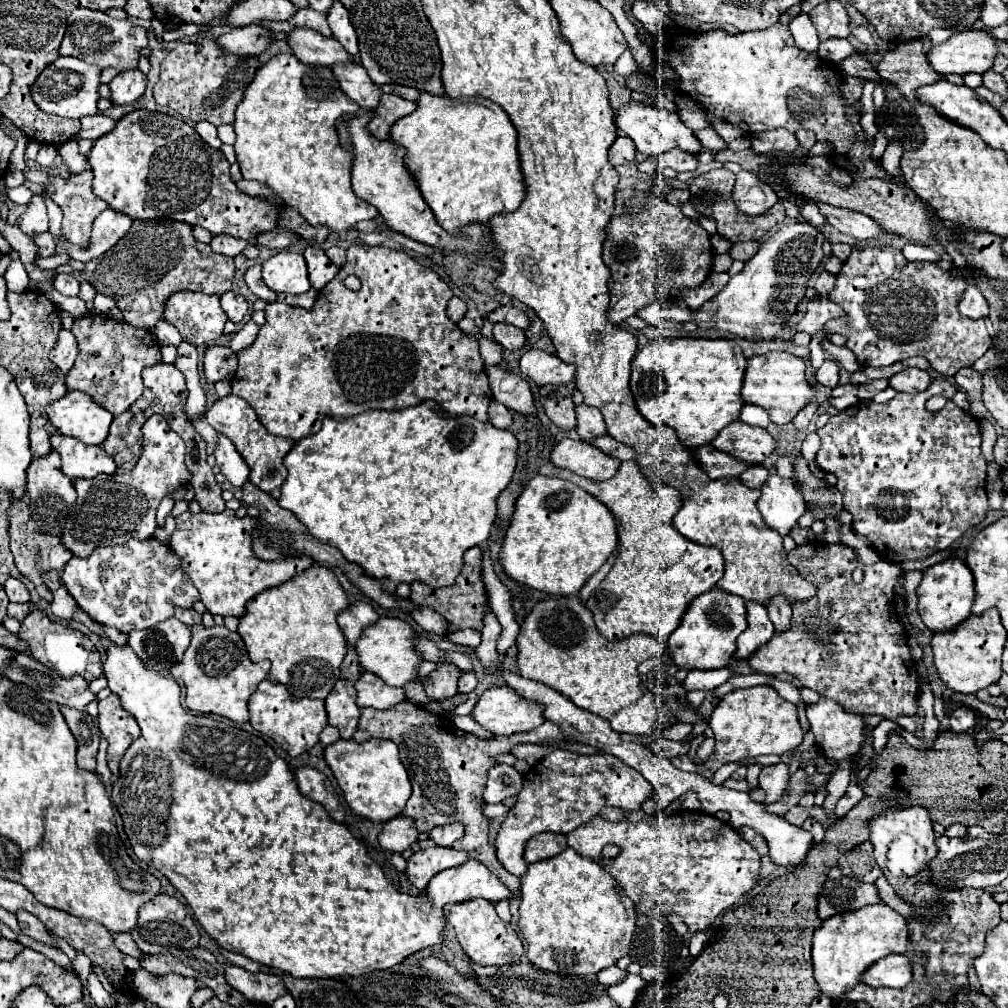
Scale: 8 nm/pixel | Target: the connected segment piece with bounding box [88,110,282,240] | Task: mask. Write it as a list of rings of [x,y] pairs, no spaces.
[[[134,110],[122,116],[116,122],[114,130],[110,130],[108,134],[100,136],[94,142],[88,162],[94,172],[94,194],[106,200],[110,208],[128,214],[132,220],[172,218],[186,222],[190,226],[202,226],[214,236],[228,234],[244,240],[254,238],[272,228],[278,228],[278,216],[282,208],[240,192],[236,184],[230,180],[230,172],[228,172],[230,164],[226,162],[224,154],[220,150],[212,150],[190,124],[170,114]]]

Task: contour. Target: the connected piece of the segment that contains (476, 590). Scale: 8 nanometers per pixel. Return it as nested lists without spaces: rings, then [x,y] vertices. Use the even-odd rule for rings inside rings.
[[[472,548],[464,554],[464,566],[460,570],[460,574],[456,576],[456,584],[448,586],[448,588],[430,588],[428,584],[422,582],[412,582],[412,592],[410,598],[414,604],[422,604],[428,606],[432,610],[436,610],[446,622],[448,622],[448,630],[456,632],[456,630],[464,630],[464,628],[474,628],[474,630],[482,630],[482,618],[488,610],[488,596],[486,596],[486,586],[480,580],[480,570],[482,570],[482,550],[480,548]]]

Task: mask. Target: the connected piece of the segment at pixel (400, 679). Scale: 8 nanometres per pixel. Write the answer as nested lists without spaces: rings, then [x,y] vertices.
[[[382,616],[374,624],[366,626],[362,632],[364,634],[360,634],[360,638],[356,640],[356,654],[362,670],[376,674],[388,686],[404,686],[408,680],[418,680],[416,668],[422,662],[422,658],[414,650],[414,642],[418,634],[406,620]]]

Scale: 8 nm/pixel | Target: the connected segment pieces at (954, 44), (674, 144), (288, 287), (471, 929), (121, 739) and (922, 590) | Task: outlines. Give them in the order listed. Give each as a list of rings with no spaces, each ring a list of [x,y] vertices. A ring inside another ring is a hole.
[[[966,30],[950,36],[944,44],[932,46],[926,54],[930,66],[938,74],[968,74],[986,72],[992,68],[992,60],[998,48],[990,32]]]
[[[628,102],[624,108],[618,110],[616,116],[616,126],[620,128],[622,134],[626,134],[638,152],[652,156],[652,158],[660,158],[664,152],[672,150],[672,148],[680,148],[688,154],[700,154],[702,146],[698,142],[698,138],[694,136],[694,132],[690,128],[686,128],[676,112],[664,112],[656,106],[642,106],[638,102]]]
[[[282,250],[262,264],[262,280],[274,292],[302,294],[310,290],[306,260],[290,250]]]
[[[485,899],[448,904],[443,908],[447,921],[456,930],[456,938],[466,956],[478,966],[504,966],[518,962],[524,954],[524,946],[510,924],[504,924],[496,914],[494,903]]]
[[[116,694],[98,700],[98,726],[108,738],[108,768],[116,776],[124,752],[140,736],[140,726],[120,706],[120,698],[116,698]]]
[[[944,560],[924,570],[924,578],[916,588],[916,594],[918,594],[916,612],[920,614],[924,626],[932,634],[954,630],[962,620],[966,620],[972,614],[970,612],[974,598],[972,574],[968,574],[968,566],[964,566],[964,562],[960,560]]]

